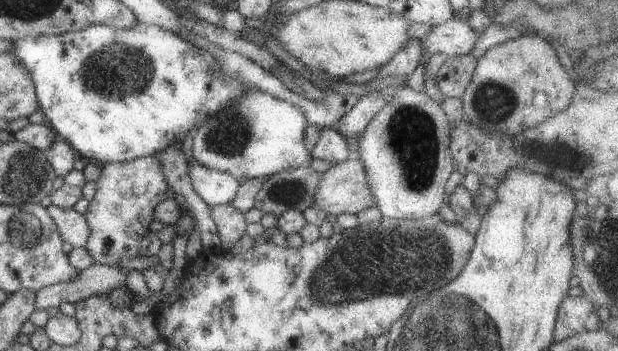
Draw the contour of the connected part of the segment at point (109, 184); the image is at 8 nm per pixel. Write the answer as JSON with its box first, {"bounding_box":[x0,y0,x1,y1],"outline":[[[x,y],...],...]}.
{"bounding_box":[83,155,177,266],"outline":[[[153,155],[131,162],[104,163],[96,184],[96,193],[83,214],[89,225],[89,238],[83,248],[98,265],[115,266],[139,258],[139,242],[149,232],[155,208],[165,199],[177,198],[167,184],[157,158]]]}

